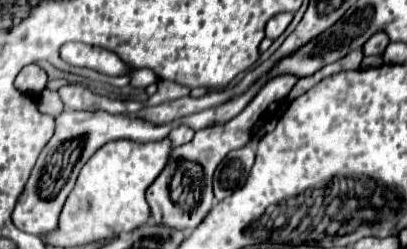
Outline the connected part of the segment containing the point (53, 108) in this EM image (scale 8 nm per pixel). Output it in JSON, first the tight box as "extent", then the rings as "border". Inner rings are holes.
{"extent":[38,90,62,116],"border":[[[42,90],[38,94],[38,108],[44,112],[44,114],[50,114],[50,116],[58,116],[62,112],[62,100],[60,96],[54,92],[54,90]]]}

